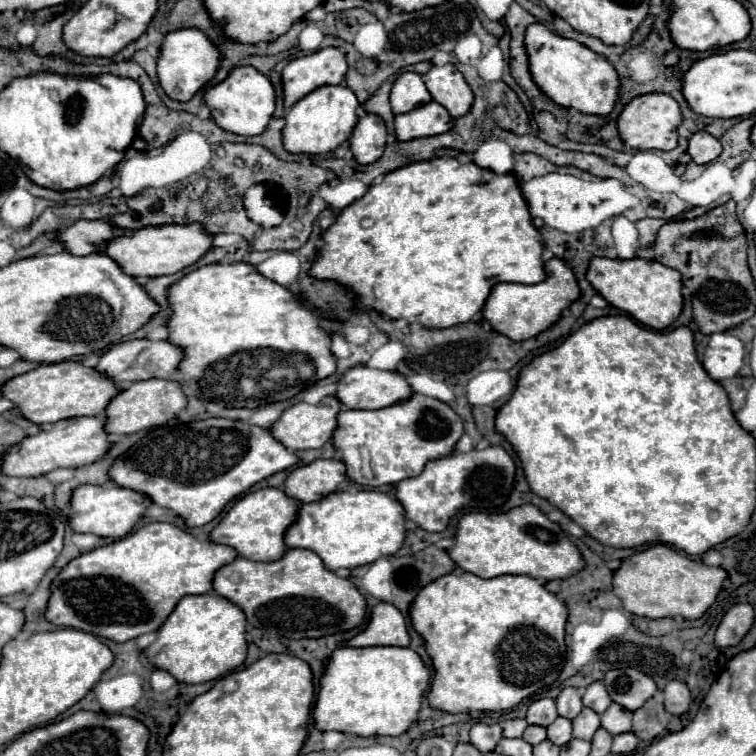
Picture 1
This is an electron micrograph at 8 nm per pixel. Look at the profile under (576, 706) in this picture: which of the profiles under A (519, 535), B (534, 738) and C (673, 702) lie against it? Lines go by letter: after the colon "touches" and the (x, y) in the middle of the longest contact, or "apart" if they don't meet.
A: apart
B: apart
C: apart

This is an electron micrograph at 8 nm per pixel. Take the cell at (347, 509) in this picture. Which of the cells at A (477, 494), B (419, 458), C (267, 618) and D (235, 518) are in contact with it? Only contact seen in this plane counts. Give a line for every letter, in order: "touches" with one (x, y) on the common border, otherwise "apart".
A: touches (402, 505)
B: touches (369, 488)
C: touches (317, 554)
D: touches (290, 526)

